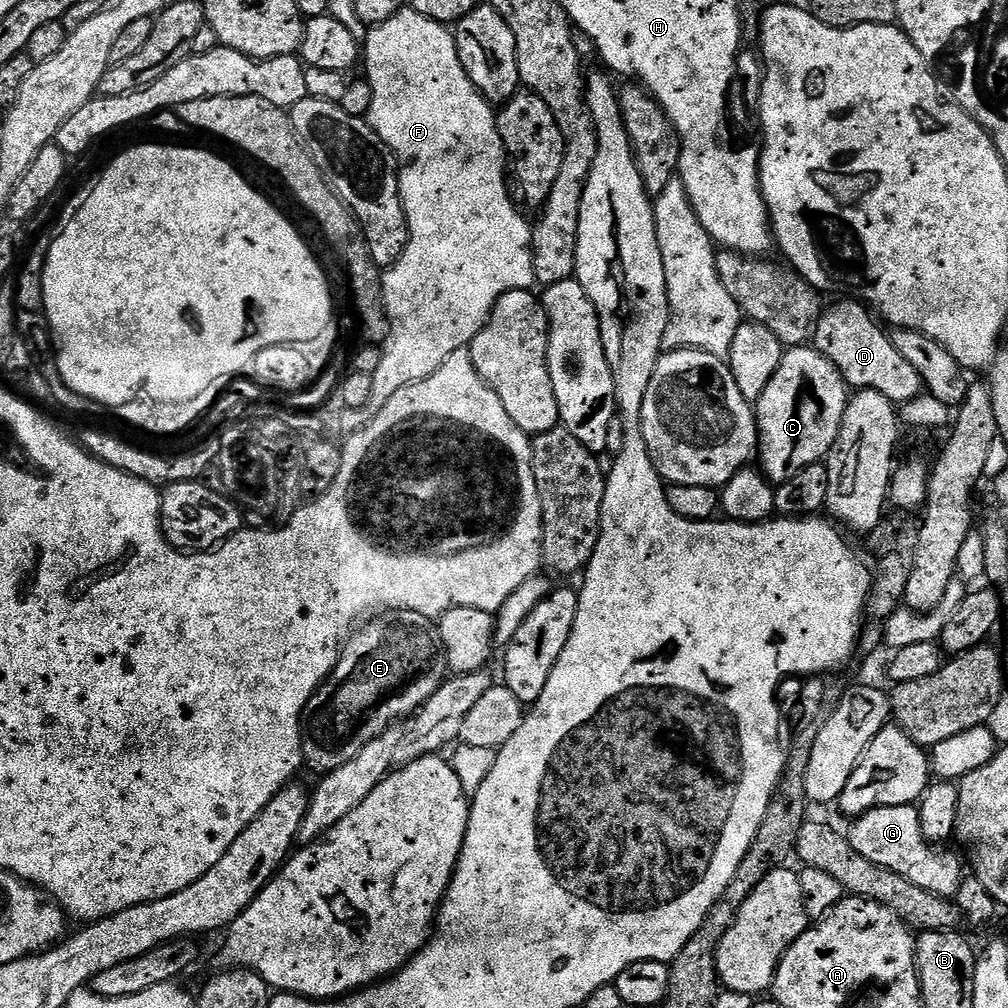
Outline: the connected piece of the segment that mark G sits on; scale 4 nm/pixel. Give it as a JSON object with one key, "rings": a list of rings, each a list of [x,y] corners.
{"rings":[[[899,804],[870,808],[855,817],[851,824],[852,829],[847,829],[846,835],[850,846],[854,846],[862,858],[870,858],[870,862],[906,878],[906,882],[914,882],[914,886],[922,886],[922,890],[930,894],[955,897],[960,888],[960,860],[952,852],[943,852],[943,847],[928,843],[922,834],[919,807]]]}

